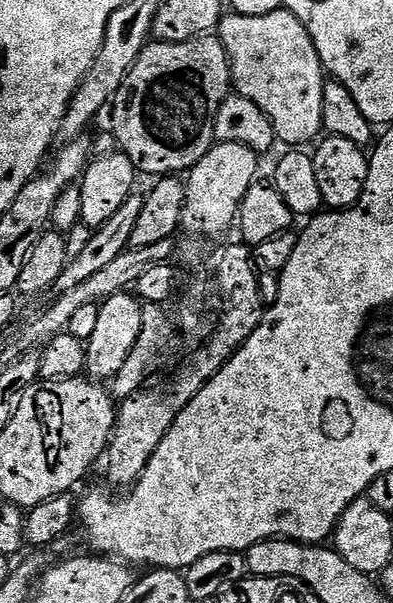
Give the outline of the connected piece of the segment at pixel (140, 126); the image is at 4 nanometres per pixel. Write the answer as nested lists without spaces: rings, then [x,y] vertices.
[[[205,35],[182,43],[153,40],[144,46],[110,102],[110,130],[116,137],[119,152],[134,163],[137,174],[149,173],[152,179],[187,174],[212,150],[216,141],[216,116],[232,88],[232,64],[219,36]]]

